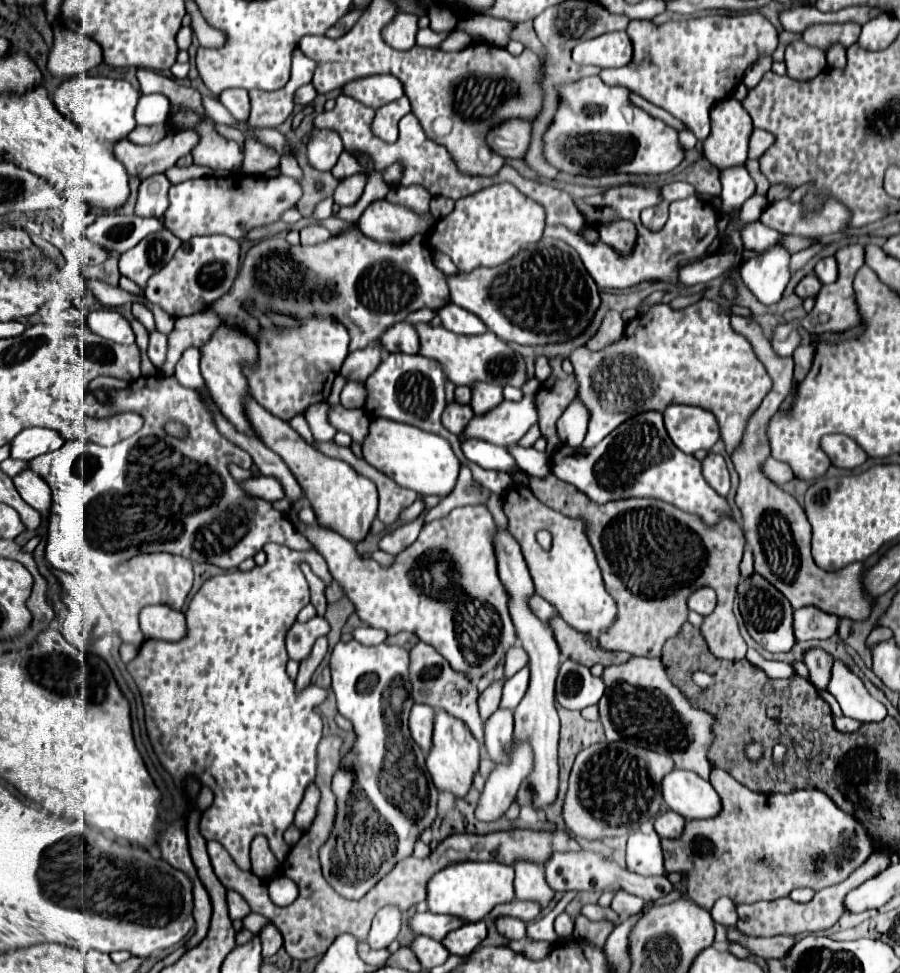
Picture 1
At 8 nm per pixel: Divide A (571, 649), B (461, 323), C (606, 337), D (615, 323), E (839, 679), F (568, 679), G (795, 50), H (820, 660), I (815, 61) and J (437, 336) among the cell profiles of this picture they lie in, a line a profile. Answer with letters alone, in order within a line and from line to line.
A
B
C D
E
F
G I
H
J

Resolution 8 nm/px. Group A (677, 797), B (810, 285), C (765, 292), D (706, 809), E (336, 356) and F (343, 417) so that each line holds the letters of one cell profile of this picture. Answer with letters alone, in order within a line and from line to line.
A D
B
C
E
F

